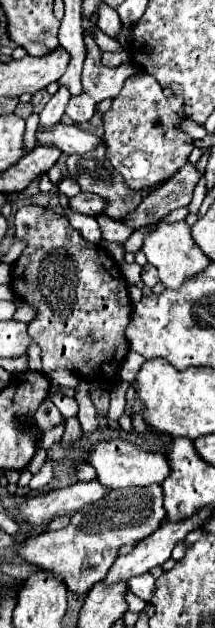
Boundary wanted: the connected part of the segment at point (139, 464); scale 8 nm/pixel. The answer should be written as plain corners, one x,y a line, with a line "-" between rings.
103,439
97,441
89,453
85,455
85,461
95,467
97,481
107,489
119,489
119,487
147,487
151,483
163,483
163,479
169,475
169,463
165,455
161,453
149,453
141,449
139,445
125,441
125,439

